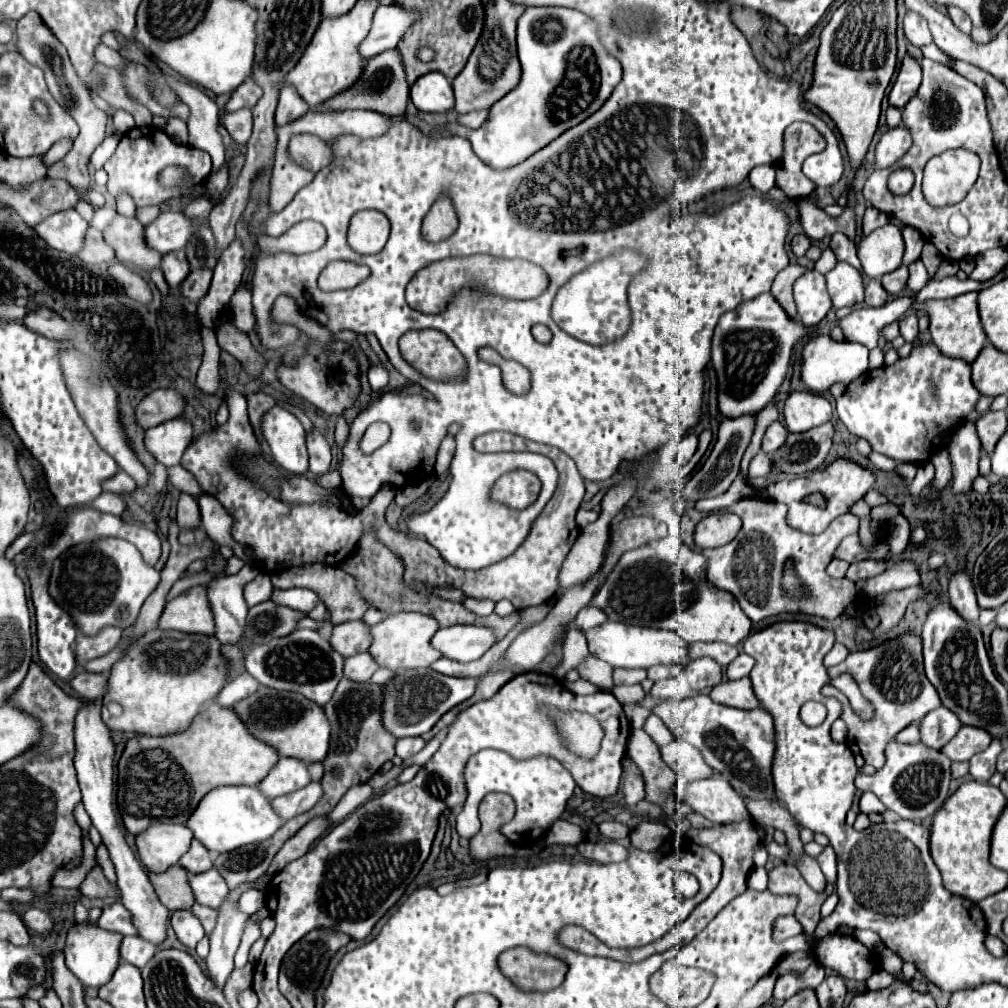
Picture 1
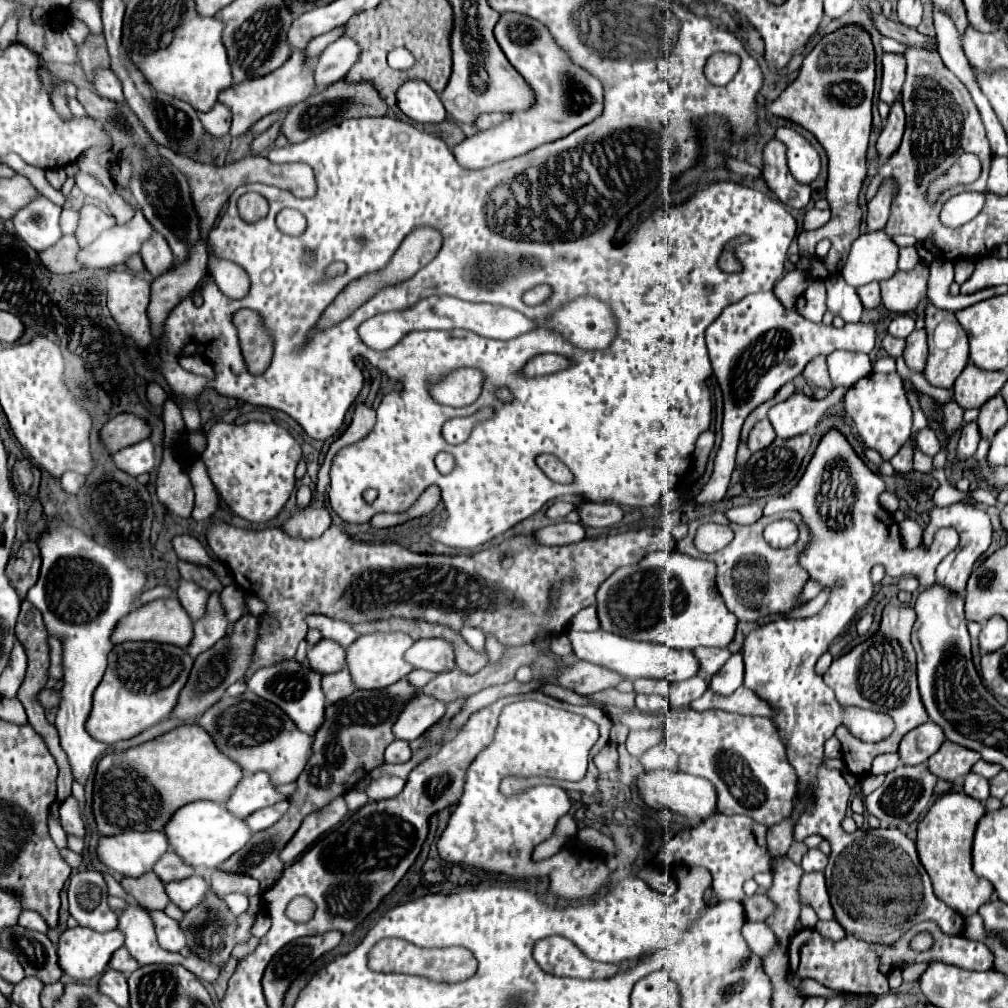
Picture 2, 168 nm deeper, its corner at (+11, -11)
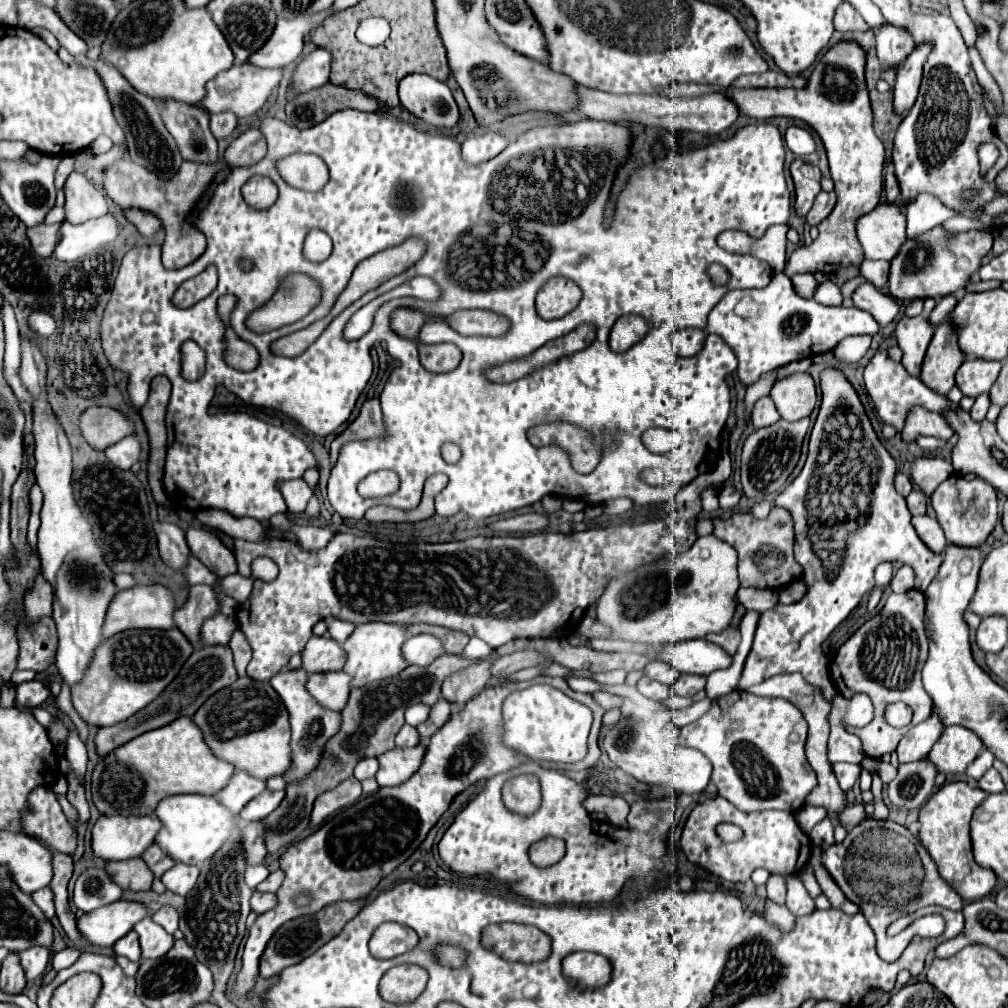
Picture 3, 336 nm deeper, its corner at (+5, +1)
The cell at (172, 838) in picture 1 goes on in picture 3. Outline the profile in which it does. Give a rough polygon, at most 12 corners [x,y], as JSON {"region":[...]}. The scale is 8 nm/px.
{"region":[[101,816],[93,852],[139,858],[161,828],[157,816]]}

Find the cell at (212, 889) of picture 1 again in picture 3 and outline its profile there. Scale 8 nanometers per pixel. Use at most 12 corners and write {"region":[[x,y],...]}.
{"region":[[175,864],[161,876],[167,890],[187,896],[199,876],[197,866]]}

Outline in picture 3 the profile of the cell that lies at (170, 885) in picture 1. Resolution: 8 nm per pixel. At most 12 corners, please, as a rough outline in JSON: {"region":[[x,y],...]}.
{"region":[[139,860],[107,862],[121,888],[149,892],[155,874]]}

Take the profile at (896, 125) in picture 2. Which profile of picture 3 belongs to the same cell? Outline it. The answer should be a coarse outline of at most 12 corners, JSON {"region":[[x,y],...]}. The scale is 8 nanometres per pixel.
{"region":[[929,44],[917,46],[895,80],[893,110],[905,116],[919,92]]}

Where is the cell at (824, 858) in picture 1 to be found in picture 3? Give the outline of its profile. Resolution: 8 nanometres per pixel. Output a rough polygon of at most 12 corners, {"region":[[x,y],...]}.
{"region":[[831,818],[821,822],[809,834],[815,846],[835,844]]}

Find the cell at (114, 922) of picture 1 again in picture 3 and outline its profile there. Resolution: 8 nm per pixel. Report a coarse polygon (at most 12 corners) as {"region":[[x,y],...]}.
{"region":[[105,868],[85,870],[73,892],[79,910],[91,912],[123,898]]}

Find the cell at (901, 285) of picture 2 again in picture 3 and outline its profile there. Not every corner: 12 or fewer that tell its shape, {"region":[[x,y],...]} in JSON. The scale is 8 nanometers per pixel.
{"region":[[939,226],[891,260],[889,294],[953,294],[991,250],[989,232]]}

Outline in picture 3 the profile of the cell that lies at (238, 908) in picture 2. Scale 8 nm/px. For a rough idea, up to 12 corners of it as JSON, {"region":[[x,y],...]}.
{"region":[[265,866],[247,868],[245,882],[251,890],[261,884],[269,872]]}

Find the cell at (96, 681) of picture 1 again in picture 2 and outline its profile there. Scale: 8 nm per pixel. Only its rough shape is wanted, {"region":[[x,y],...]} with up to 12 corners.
{"region":[[43,688],[37,700],[43,708],[59,706],[59,692]]}

